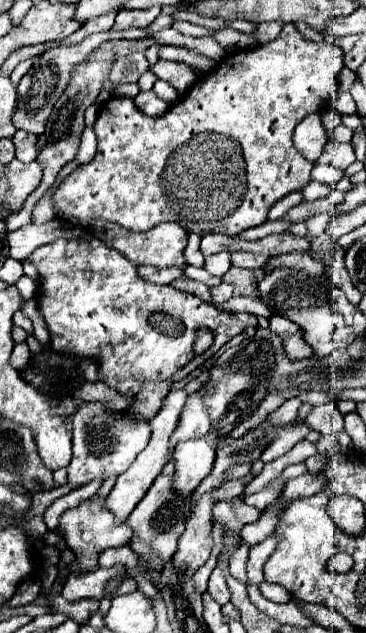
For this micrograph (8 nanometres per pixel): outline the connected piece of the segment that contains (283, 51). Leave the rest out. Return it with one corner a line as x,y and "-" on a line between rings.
288,23
282,27
278,39
266,45
226,55
216,71
194,83
190,91
162,117
144,115
128,97
112,97
102,107
94,123
94,133
98,137
96,157
90,163
80,165
70,177
66,177
66,181
52,197
58,217
84,227
90,219
100,217
130,231
148,231
162,221
176,221
178,211
170,207
170,199
166,199
166,191
162,191
162,171
166,171
166,159
170,159
170,155
174,155
174,151
178,151
182,143
190,143
194,135
226,135
226,139
234,139
234,143
242,147
242,159
246,159
246,195
242,195
242,203
238,203
238,207
234,207
234,211
230,211
226,219
218,219
218,223
210,223
210,227
194,227
194,233
222,233
236,237
250,227
266,223
266,215
276,201
294,191
302,191
310,183
310,171
314,163
310,163
296,151
292,143
292,131
306,115
320,111
324,103
336,99
338,75
342,67
342,47
330,45
326,41
308,41
292,23

